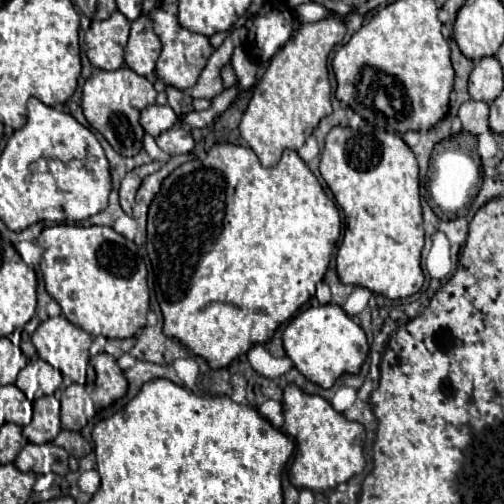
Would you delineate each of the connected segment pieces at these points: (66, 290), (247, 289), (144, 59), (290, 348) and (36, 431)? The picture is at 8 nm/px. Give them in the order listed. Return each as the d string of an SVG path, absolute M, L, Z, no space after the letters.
M53 225L45 227L37 241L43 249L45 287L73 325L111 339L129 339L147 325L147 269L133 241L103 225Z
M215 143L209 151L207 157L201 159L191 159L183 165L179 165L165 181L161 183L161 189L157 197L153 199L153 205L149 207L149 221L147 221L147 255L153 265L153 275L155 275L155 297L159 301L159 307L163 311L163 333L167 337L179 339L185 343L195 355L207 359L209 367L221 369L227 367L233 359L239 355L247 353L253 345L257 343L267 343L275 329L285 321L291 319L315 293L315 287L319 281L323 281L323 275L329 267L331 255L337 247L341 235L341 217L335 207L335 203L327 197L323 191L321 183L317 177L311 173L311 169L305 165L305 161L297 155L293 149L285 149L281 161L275 167L261 167L257 155L253 149L243 147L243 145L233 145L233 143Z
M141 15L131 23L129 43L125 47L125 63L139 75L153 75L155 63L161 53L161 41L153 31L153 23L147 15Z
M333 303L309 307L297 313L283 333L283 345L293 365L307 379L319 383L325 389L333 387L333 383L343 373L357 373L369 353L369 343L361 325L355 323L353 317L343 311L343 307Z
M45 395L33 401L33 417L23 428L23 436L30 443L49 443L61 431L59 401L55 395Z

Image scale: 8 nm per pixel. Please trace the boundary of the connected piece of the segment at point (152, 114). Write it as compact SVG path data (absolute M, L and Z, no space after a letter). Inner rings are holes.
M151 105L141 111L141 125L153 137L171 129L175 123L177 123L177 115L169 105Z

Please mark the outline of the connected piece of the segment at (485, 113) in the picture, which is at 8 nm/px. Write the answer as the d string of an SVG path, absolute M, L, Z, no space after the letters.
M469 99L459 107L459 119L465 131L481 135L485 129L489 129L489 105L485 101Z

